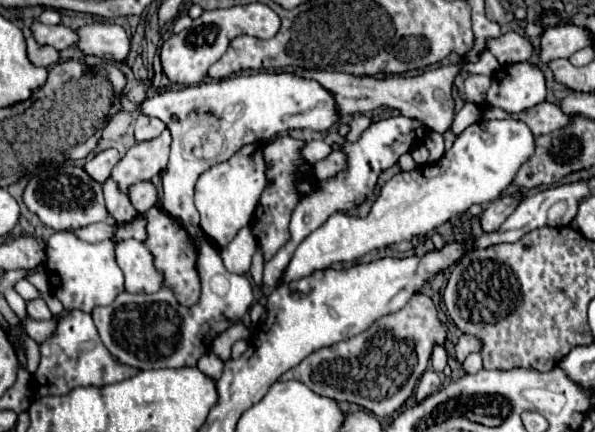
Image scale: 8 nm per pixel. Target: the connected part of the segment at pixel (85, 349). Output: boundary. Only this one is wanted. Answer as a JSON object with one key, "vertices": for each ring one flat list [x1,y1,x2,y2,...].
{"vertices":[[70,311,62,315,56,323,54,333,40,343,40,365,30,379,30,389,34,397,46,395,66,395,76,387,104,387,122,379,130,379,138,373,138,369,130,365,118,363,110,351,104,347,96,325,90,313,84,311]]}

